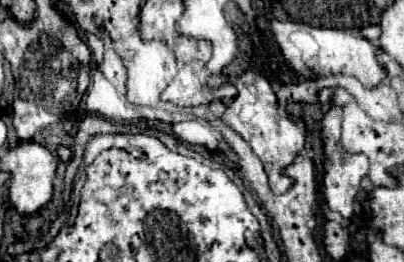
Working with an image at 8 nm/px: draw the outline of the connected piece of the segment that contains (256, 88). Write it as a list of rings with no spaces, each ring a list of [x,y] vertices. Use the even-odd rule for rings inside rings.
[[[248,70],[242,76],[234,78],[232,84],[238,88],[238,96],[232,100],[232,104],[226,108],[222,114],[224,124],[228,124],[234,132],[238,132],[252,148],[252,152],[262,160],[264,170],[270,180],[270,188],[274,194],[284,194],[290,186],[292,180],[282,174],[282,170],[292,164],[296,154],[304,148],[304,130],[294,124],[288,118],[282,118],[278,110],[278,100],[267,78],[264,78],[260,72]],[[270,112],[270,114],[268,114]]]

